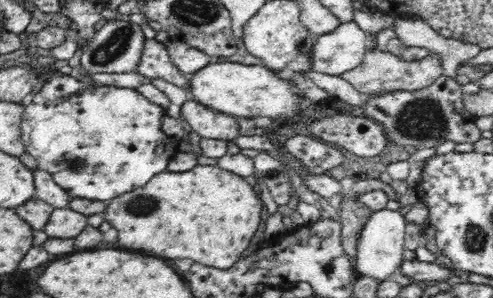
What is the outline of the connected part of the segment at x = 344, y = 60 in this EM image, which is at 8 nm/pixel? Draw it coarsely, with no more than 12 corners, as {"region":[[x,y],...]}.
{"region":[[354,20],[314,37],[312,68],[336,77],[362,64],[368,34]]}

